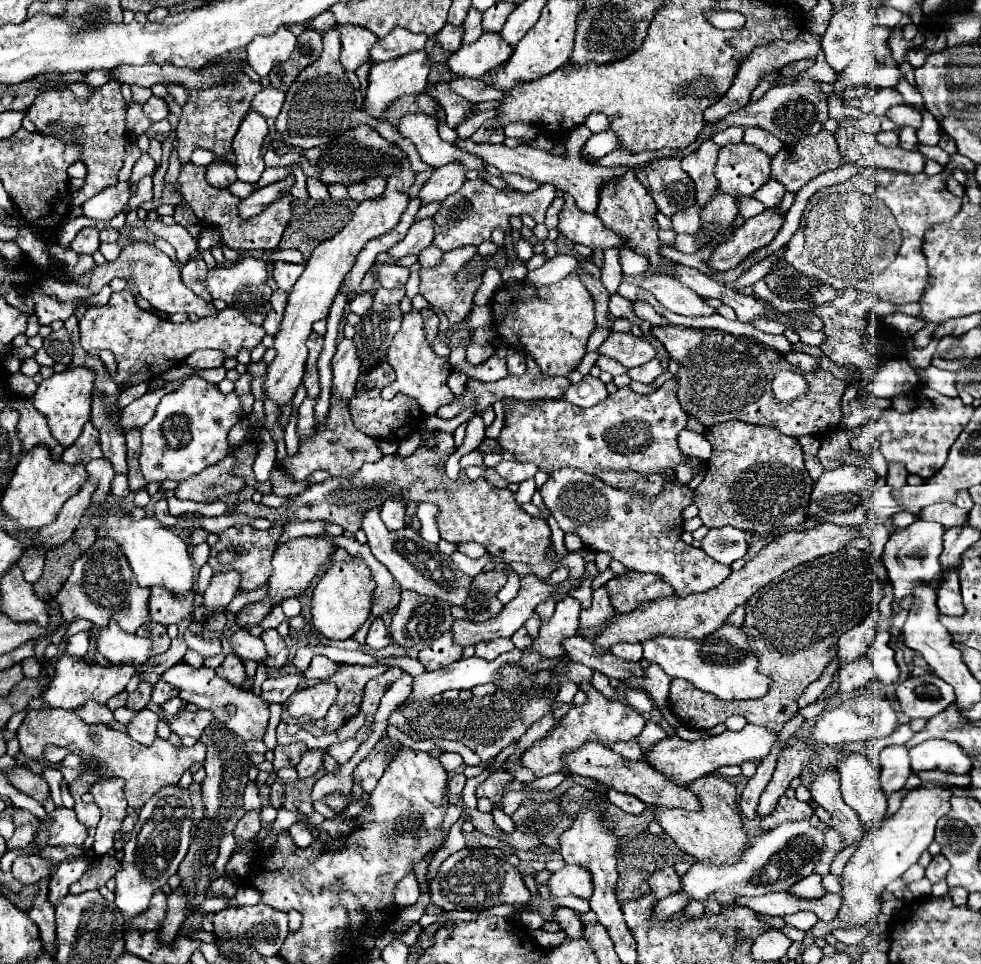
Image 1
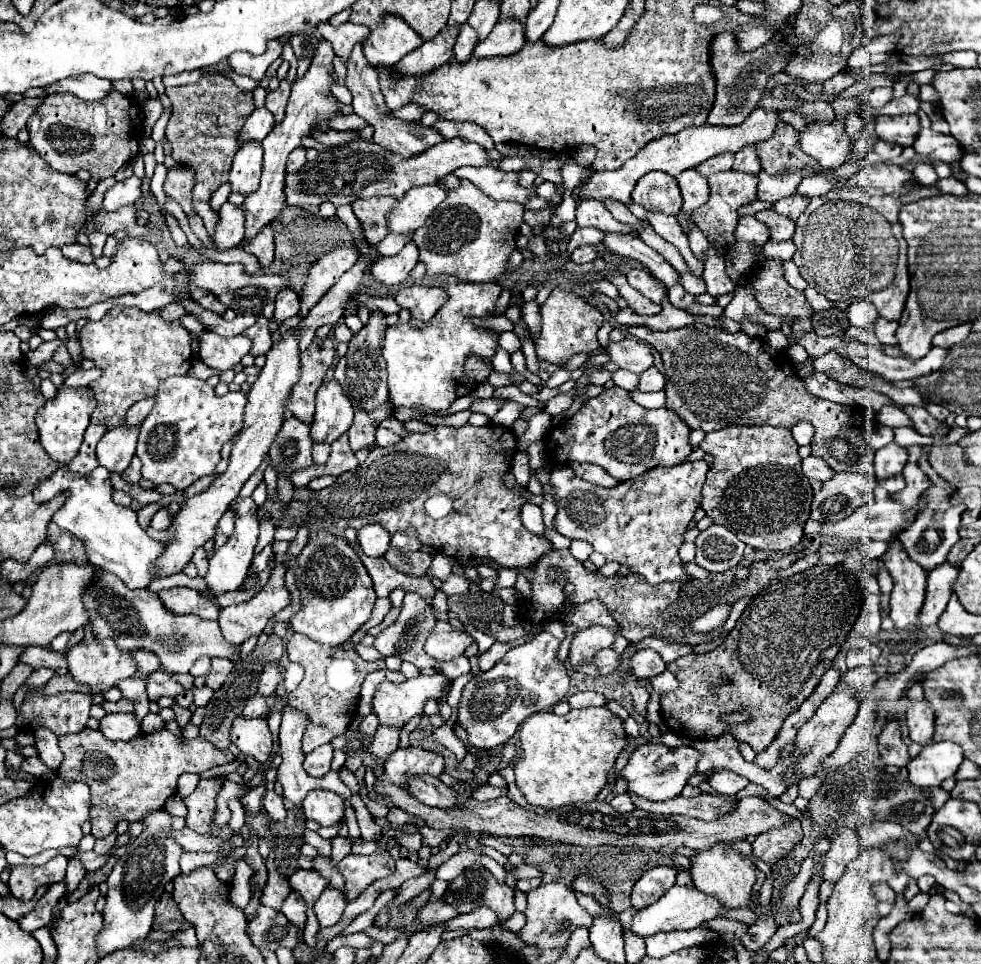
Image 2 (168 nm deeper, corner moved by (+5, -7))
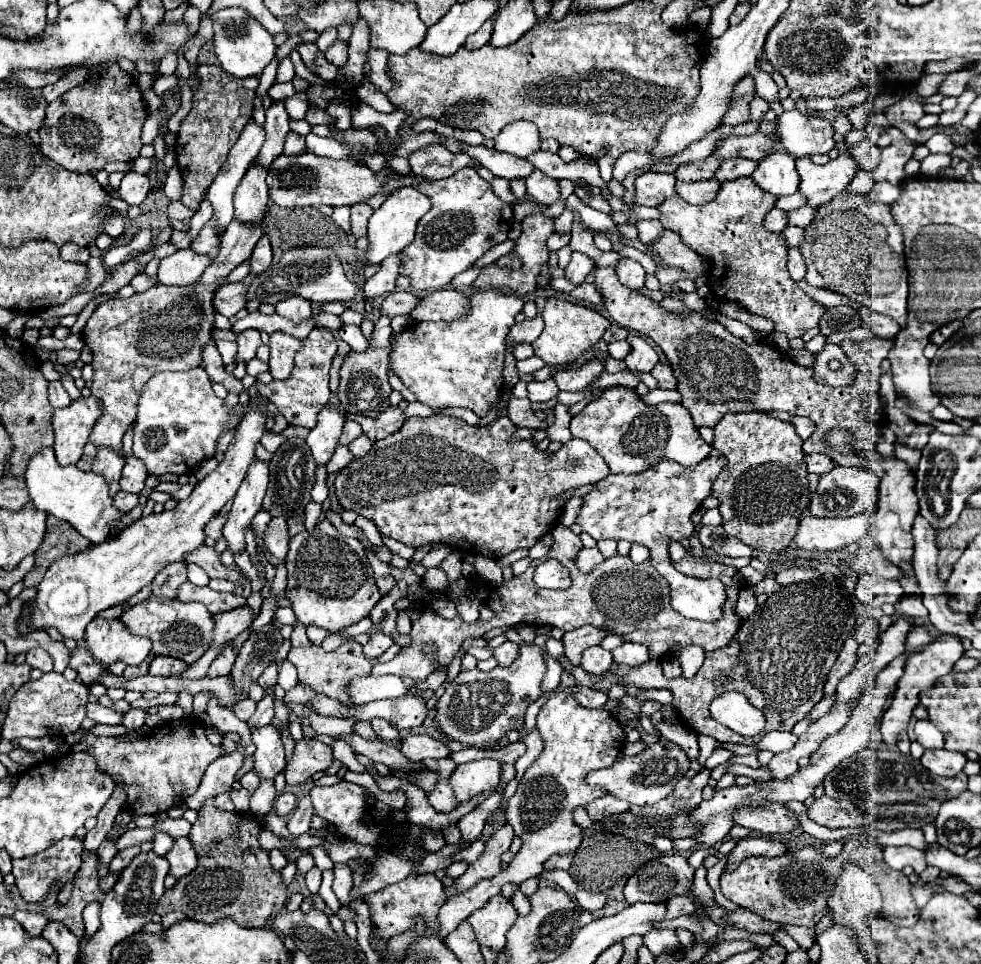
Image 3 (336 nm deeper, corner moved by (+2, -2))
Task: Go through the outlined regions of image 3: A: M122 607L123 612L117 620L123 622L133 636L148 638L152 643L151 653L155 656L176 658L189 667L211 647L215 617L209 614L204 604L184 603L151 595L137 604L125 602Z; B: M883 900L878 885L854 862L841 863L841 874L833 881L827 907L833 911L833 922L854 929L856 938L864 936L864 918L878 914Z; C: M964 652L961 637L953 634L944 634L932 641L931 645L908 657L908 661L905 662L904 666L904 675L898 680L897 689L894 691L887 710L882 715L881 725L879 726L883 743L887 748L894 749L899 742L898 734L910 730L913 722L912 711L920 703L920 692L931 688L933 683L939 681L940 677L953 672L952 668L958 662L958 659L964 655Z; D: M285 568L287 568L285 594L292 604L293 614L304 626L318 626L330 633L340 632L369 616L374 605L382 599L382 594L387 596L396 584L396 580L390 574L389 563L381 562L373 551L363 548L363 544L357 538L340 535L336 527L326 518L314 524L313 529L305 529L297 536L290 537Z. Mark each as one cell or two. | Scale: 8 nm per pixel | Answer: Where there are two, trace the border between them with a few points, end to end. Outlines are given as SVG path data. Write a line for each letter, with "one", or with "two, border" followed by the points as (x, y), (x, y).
A: one
B: one
C: one
D: two, border (365, 549), (365, 556), (373, 572), (376, 587), (381, 594)

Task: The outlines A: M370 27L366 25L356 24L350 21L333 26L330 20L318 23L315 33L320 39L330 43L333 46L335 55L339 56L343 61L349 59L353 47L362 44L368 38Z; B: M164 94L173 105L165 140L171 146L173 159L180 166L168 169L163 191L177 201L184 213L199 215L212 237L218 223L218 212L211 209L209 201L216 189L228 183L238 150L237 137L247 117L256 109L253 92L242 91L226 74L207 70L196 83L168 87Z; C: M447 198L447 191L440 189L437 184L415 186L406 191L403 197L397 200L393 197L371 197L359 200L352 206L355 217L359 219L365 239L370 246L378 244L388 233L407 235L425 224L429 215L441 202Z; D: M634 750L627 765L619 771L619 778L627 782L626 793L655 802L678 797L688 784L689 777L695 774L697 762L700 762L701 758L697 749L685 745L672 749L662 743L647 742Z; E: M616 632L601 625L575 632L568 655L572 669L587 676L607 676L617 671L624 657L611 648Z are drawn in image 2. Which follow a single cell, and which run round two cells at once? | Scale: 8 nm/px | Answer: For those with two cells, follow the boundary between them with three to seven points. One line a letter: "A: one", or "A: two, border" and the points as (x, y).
A: one
B: two, border (179, 166), (184, 166), (193, 174), (191, 198), (194, 212)
C: two, border (398, 200), (386, 214), (386, 228), (388, 232)
D: one
E: two, border (610, 648), (601, 648), (592, 657), (592, 662), (598, 675)

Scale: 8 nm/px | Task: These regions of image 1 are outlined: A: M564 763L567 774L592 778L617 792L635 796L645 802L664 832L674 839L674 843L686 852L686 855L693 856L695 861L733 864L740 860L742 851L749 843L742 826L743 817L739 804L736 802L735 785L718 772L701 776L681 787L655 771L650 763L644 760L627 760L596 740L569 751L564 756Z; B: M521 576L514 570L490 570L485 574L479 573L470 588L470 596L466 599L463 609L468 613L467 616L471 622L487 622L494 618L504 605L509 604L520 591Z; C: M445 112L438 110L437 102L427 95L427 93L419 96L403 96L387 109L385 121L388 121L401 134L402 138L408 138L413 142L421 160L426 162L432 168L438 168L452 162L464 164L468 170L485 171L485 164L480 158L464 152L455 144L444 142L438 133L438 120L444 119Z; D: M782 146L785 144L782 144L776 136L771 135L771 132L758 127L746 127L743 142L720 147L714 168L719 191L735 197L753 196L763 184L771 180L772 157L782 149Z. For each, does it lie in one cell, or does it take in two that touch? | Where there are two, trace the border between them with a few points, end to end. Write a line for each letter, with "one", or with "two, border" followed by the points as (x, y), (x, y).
A: two, border (683, 787), (693, 792), (700, 802), (696, 810), (657, 804), (648, 806)
B: two, border (503, 571), (507, 574), (507, 579), (495, 594), (503, 605)
C: two, border (438, 119), (423, 111), (408, 111), (397, 122), (396, 126)
D: two, border (743, 142), (745, 141), (759, 147), (771, 157)

